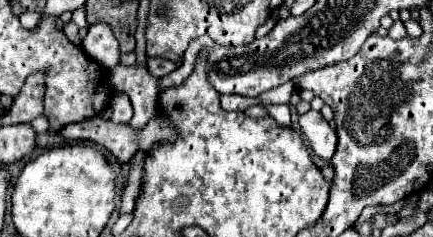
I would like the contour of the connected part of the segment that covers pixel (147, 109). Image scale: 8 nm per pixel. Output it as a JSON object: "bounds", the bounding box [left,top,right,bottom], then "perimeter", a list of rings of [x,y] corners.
{"bounds":[107,65,159,129],"perimeter":[[[115,65],[113,69],[107,71],[111,79],[111,87],[115,91],[123,91],[129,95],[135,115],[131,119],[133,129],[141,129],[147,125],[151,117],[157,113],[157,83],[159,79],[153,77],[147,67],[125,67],[125,65]]]}

